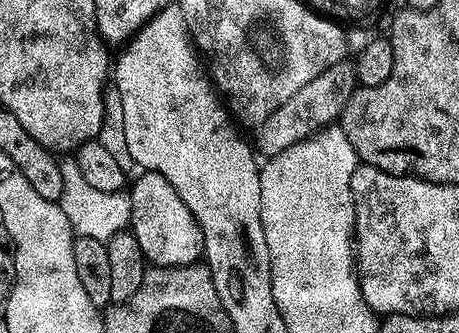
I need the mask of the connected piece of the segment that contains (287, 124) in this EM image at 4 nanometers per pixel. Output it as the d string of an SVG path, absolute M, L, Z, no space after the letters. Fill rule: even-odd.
M351 60L339 61L334 67L322 71L318 79L312 79L282 105L262 126L259 126L260 149L265 158L276 157L290 147L300 145L309 138L317 136L321 131L329 128L333 123L341 120L348 100L358 88L356 80L356 66Z

